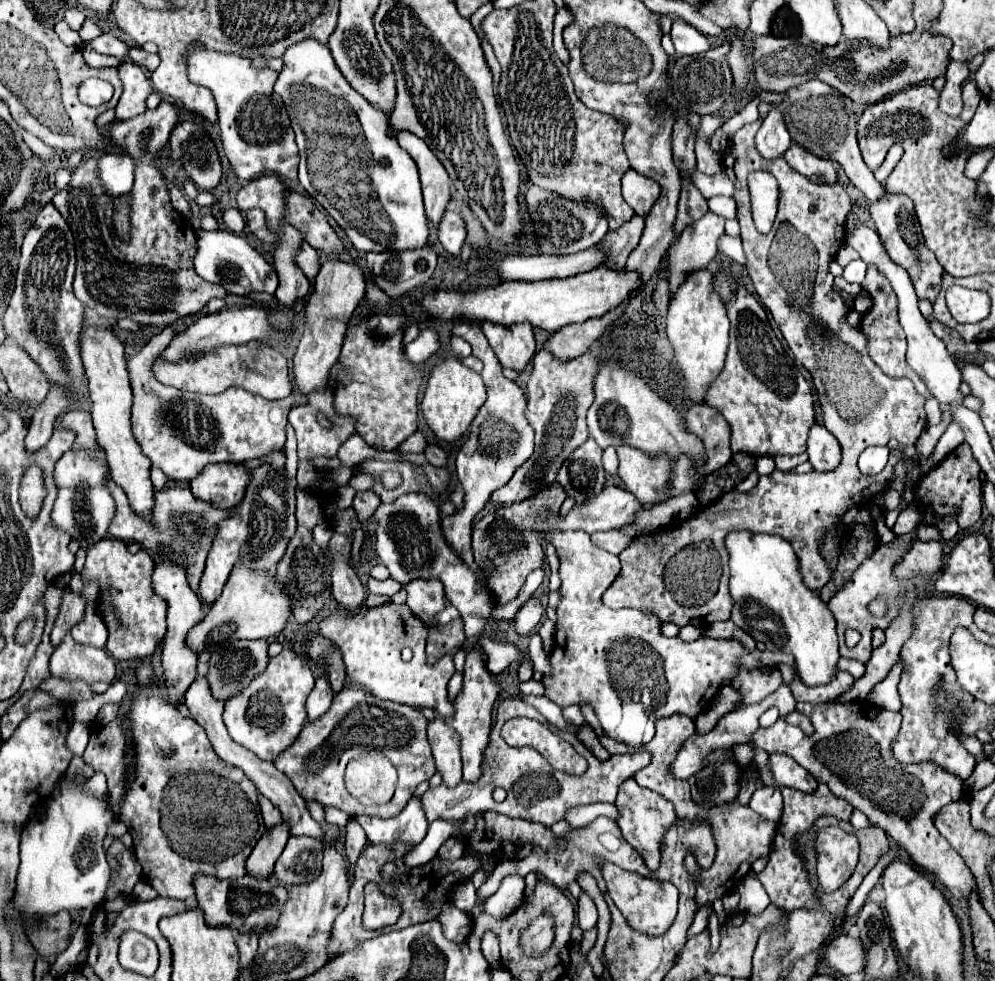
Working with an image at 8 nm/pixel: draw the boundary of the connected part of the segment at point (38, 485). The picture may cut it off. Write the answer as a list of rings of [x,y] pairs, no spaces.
[[[29,467],[29,471],[25,471],[23,481],[21,481],[21,507],[29,517],[35,517],[41,509],[45,497],[45,489],[43,489],[43,479],[41,473],[37,471],[37,467]]]

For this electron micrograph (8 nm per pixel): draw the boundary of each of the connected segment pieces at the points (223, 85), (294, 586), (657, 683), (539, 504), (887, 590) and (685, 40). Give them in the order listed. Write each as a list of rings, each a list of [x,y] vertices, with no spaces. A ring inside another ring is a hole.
[[[193,45],[189,49],[187,67],[189,79],[197,85],[209,87],[217,101],[221,141],[237,177],[249,181],[259,173],[277,173],[283,175],[283,179],[297,181],[299,151],[295,133],[289,125],[289,115],[283,99],[275,97],[273,91],[277,71],[269,67],[255,67],[251,59],[221,55],[217,51],[203,49],[201,45]]]
[[[297,487],[297,533],[289,541],[289,547],[287,547],[281,563],[277,563],[277,583],[287,593],[289,603],[291,603],[291,613],[297,623],[309,623],[331,599],[327,551],[321,549],[311,537],[313,527],[323,521],[325,521],[325,515],[321,513],[317,499],[313,499],[313,495],[301,491]]]
[[[557,531],[551,539],[555,549],[559,549],[561,557],[561,603],[557,607],[557,621],[555,621],[555,635],[553,635],[553,649],[551,649],[551,673],[543,675],[541,685],[545,689],[545,697],[557,703],[559,707],[569,705],[591,705],[605,735],[641,747],[643,743],[651,741],[655,735],[655,723],[669,715],[687,715],[697,719],[701,715],[723,681],[733,681],[741,669],[753,671],[777,663],[793,665],[793,657],[785,653],[773,651],[747,651],[747,647],[737,639],[711,639],[699,637],[693,643],[683,641],[681,637],[665,637],[661,633],[661,619],[657,619],[651,611],[639,609],[609,609],[603,605],[601,597],[607,587],[613,583],[615,575],[619,573],[619,557],[611,555],[589,541],[585,531]]]
[[[555,483],[553,487],[547,487],[545,491],[541,491],[541,495],[533,495],[533,499],[513,503],[473,523],[475,563],[477,567],[485,567],[485,561],[493,563],[493,571],[489,571],[487,583],[489,583],[489,591],[497,597],[497,605],[507,605],[509,601],[513,601],[523,589],[527,575],[543,567],[545,553],[541,545],[541,533],[535,527],[543,513],[551,511],[553,515],[557,515],[565,497],[567,495],[565,491],[561,491],[561,485]]]
[[[915,531],[907,533],[907,535],[901,535],[895,539],[893,545],[879,545],[877,551],[869,557],[869,561],[865,561],[855,573],[853,573],[853,579],[849,581],[849,585],[845,585],[831,601],[829,601],[829,609],[831,613],[835,615],[837,619],[837,633],[839,633],[839,651],[841,651],[841,657],[847,657],[847,659],[857,659],[861,663],[867,663],[869,661],[869,655],[871,655],[871,631],[875,627],[881,627],[885,629],[889,625],[889,619],[893,619],[893,615],[897,615],[897,607],[899,607],[899,599],[901,595],[907,591],[907,585],[905,583],[899,583],[893,573],[891,573],[891,567],[893,563],[897,563],[909,549],[911,549],[911,539],[915,537]],[[875,599],[885,599],[887,603],[891,603],[891,609],[883,615],[883,617],[875,617],[875,615],[869,615],[869,603],[875,601]],[[847,629],[855,629],[861,633],[861,641],[849,649],[845,645],[845,631]]]
[[[673,19],[669,35],[675,45],[677,55],[699,55],[709,49],[707,37],[699,33],[693,25],[685,23],[683,19]]]

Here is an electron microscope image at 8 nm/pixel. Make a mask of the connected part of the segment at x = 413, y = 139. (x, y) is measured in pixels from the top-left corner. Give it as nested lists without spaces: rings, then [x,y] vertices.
[[[401,131],[399,145],[413,157],[413,161],[419,167],[425,213],[427,213],[429,223],[439,227],[443,213],[451,201],[449,175],[447,175],[443,163],[433,155],[433,151],[427,147],[427,143],[423,139],[419,139],[417,135],[411,135],[409,131]]]

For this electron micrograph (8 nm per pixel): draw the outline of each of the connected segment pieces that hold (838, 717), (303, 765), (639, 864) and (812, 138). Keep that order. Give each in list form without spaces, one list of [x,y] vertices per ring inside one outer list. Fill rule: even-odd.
[[[865,701],[853,703],[851,735],[851,705],[797,703],[797,711],[811,719],[811,725],[815,727],[813,735],[807,735],[801,727],[779,719],[775,725],[759,729],[753,735],[753,743],[767,753],[779,751],[793,757],[819,783],[825,783],[833,795],[863,811],[875,827],[883,829],[909,853],[911,861],[921,871],[931,873],[943,887],[957,889],[965,901],[973,891],[979,893],[973,873],[933,823],[939,809],[963,797],[963,781],[941,771],[935,763],[903,765],[893,757],[891,745],[899,733],[901,715]]]
[[[345,687],[335,695],[329,711],[321,719],[307,723],[295,743],[281,751],[273,759],[273,763],[291,779],[299,795],[309,803],[315,801],[323,807],[337,807],[349,817],[377,815],[381,819],[389,819],[403,811],[419,783],[429,781],[435,775],[435,763],[427,743],[427,725],[429,721],[423,717],[423,713],[413,707],[373,699],[373,695],[361,691],[361,687]],[[373,749],[389,757],[399,773],[397,795],[393,795],[393,799],[385,807],[361,807],[361,803],[353,803],[353,795],[345,791],[343,783],[347,763],[361,751]]]
[[[599,817],[599,819],[595,819],[595,823],[591,823],[587,829],[575,829],[575,831],[567,837],[567,841],[571,843],[571,847],[569,847],[569,843],[567,843],[567,849],[565,849],[563,853],[539,853],[539,855],[537,855],[537,853],[531,853],[531,855],[525,857],[523,861],[499,861],[499,863],[495,865],[495,871],[491,873],[491,877],[485,881],[485,885],[479,887],[479,897],[489,897],[489,895],[493,895],[493,893],[497,891],[497,887],[501,885],[503,877],[509,875],[509,873],[517,873],[517,875],[525,877],[527,873],[535,871],[535,873],[541,873],[543,877],[547,877],[547,881],[551,881],[553,885],[557,885],[557,887],[563,889],[563,891],[567,891],[567,885],[569,885],[571,881],[577,881],[581,873],[589,873],[589,875],[592,875],[595,881],[597,881],[597,885],[602,891],[603,897],[605,897],[609,910],[616,912],[617,907],[607,892],[606,883],[601,873],[599,873],[599,867],[597,867],[597,861],[595,861],[595,859],[601,859],[601,857],[603,857],[603,861],[611,861],[611,863],[615,863],[615,865],[619,865],[619,867],[623,867],[623,869],[629,869],[629,871],[633,871],[633,873],[639,873],[639,875],[643,875],[643,877],[649,877],[649,873],[651,873],[651,871],[645,867],[641,855],[639,855],[635,849],[629,849],[629,843],[625,843],[625,839],[623,839],[617,823],[613,823],[613,821],[609,821],[609,819],[601,819],[601,817]]]
[[[809,81],[809,83],[795,87],[795,89],[789,89],[787,99],[781,105],[773,105],[773,107],[783,111],[791,137],[801,147],[805,147],[807,151],[811,151],[817,157],[829,159],[829,155],[831,155],[831,159],[835,159],[843,167],[849,181],[857,189],[863,191],[863,195],[867,197],[869,203],[875,203],[885,195],[883,185],[873,177],[871,169],[861,159],[861,151],[859,151],[859,145],[857,145],[853,101],[849,101],[845,95],[841,95],[833,87],[829,87],[827,83]]]

